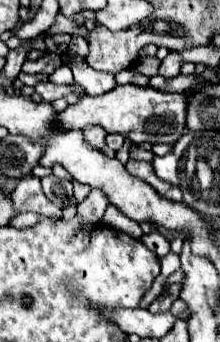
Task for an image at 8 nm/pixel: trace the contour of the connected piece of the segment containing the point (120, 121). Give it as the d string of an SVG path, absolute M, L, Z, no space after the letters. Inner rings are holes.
M117 85L113 91L99 97L83 95L75 105L57 113L55 131L73 131L85 125L101 125L107 133L119 133L135 145L143 143L175 143L185 133L187 93L163 93L153 87ZM147 125L147 129L145 129Z

